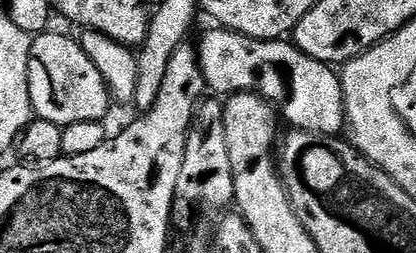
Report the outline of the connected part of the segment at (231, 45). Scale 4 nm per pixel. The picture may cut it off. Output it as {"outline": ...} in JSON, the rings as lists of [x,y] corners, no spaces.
{"outline":[[[211,27],[197,41],[197,48],[199,66],[212,94],[255,93],[264,101],[270,101],[278,116],[286,124],[288,121],[291,129],[304,129],[310,133],[321,133],[325,137],[334,137],[344,132],[347,112],[340,74],[324,61],[302,53],[290,40],[258,41],[234,33],[232,29]]]}

